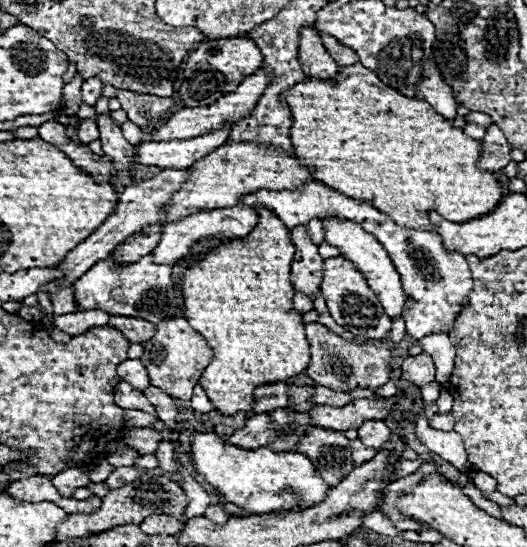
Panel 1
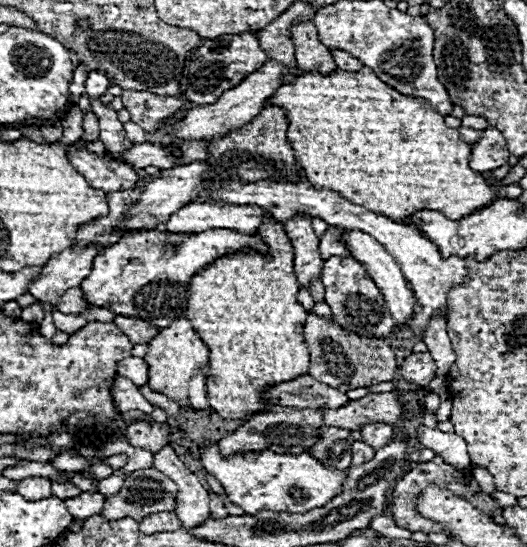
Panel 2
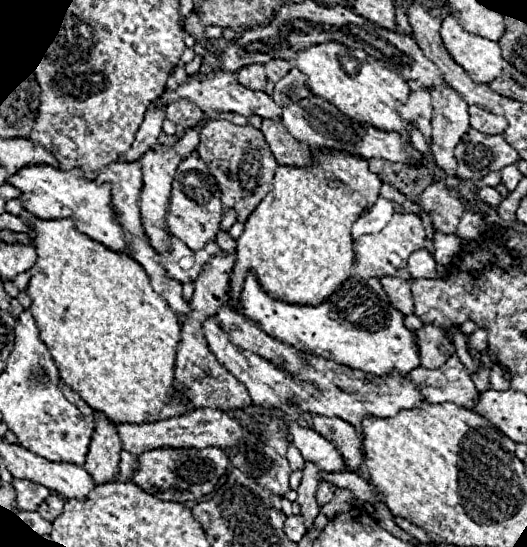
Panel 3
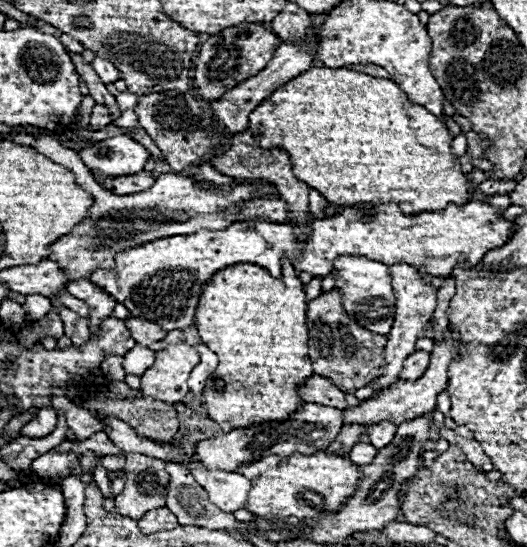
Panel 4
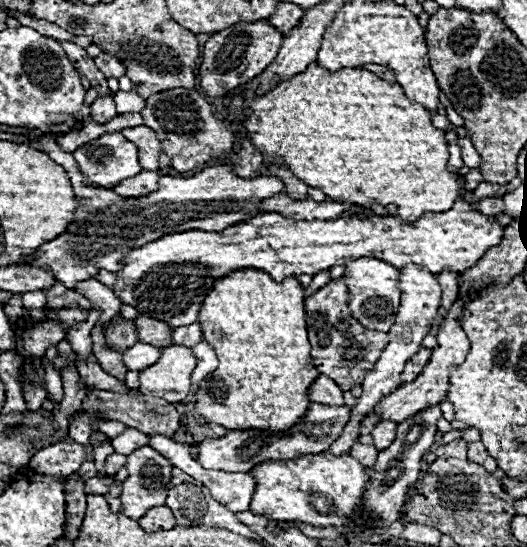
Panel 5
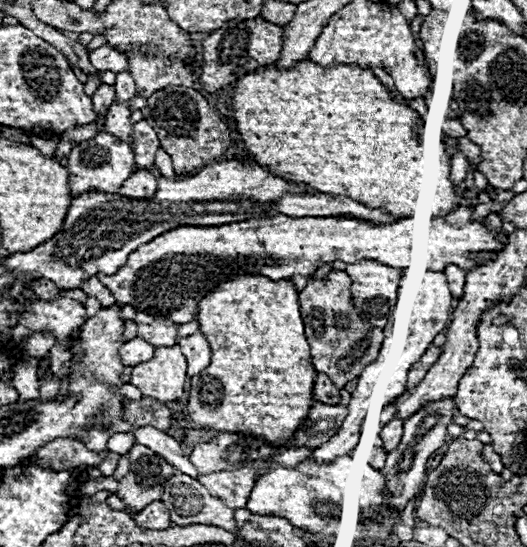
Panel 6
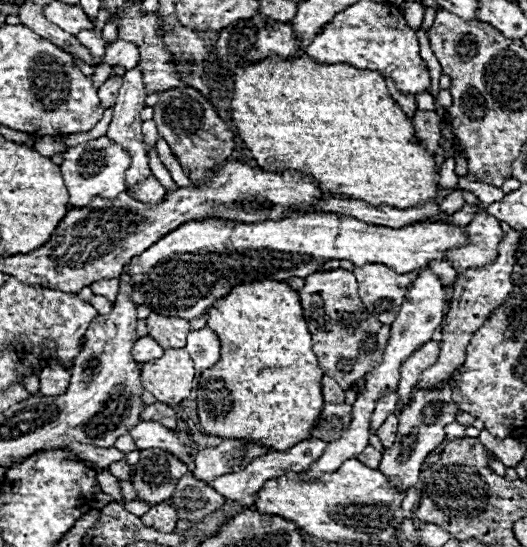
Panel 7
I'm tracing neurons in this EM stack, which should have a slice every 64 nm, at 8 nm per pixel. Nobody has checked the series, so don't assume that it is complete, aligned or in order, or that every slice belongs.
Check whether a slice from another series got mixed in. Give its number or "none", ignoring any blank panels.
none

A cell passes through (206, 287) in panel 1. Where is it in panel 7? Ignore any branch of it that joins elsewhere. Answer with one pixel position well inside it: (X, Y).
(268, 389)

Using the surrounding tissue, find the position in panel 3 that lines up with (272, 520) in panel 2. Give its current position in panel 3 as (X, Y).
(389, 61)

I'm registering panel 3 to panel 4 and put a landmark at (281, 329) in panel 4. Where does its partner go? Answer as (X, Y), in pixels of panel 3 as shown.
(278, 217)

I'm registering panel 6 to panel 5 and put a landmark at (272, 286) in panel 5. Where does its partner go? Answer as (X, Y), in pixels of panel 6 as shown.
(267, 285)

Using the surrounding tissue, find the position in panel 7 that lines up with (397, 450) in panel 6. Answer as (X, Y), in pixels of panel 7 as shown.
(392, 449)

